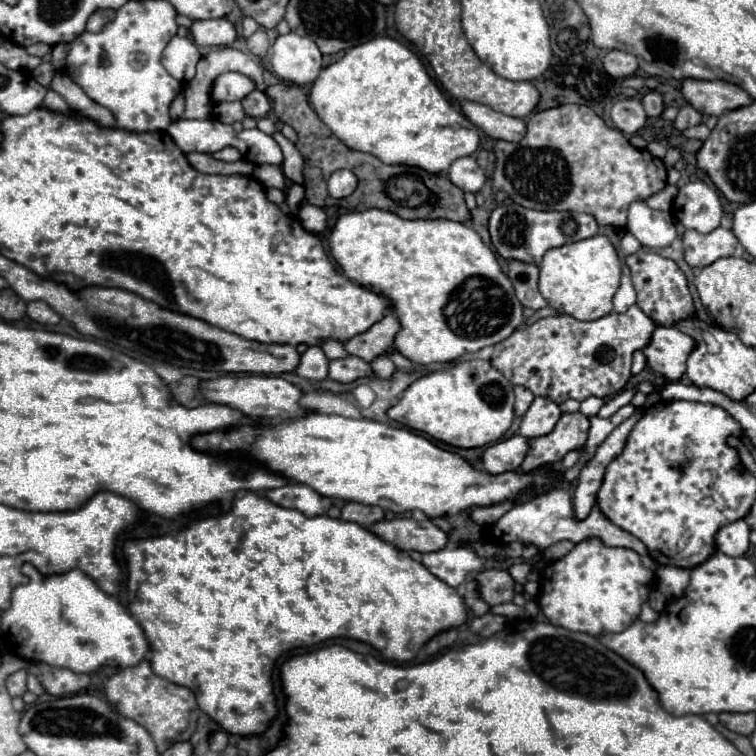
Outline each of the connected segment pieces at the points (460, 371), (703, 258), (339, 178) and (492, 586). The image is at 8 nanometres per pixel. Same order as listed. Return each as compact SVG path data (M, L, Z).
M465 361L465 363L457 363L445 371L435 371L429 373L421 379L417 379L413 385L407 387L407 391L403 393L401 401L397 405L393 405L387 415L391 419L395 419L397 423L427 433L433 439L447 443L451 447L459 447L459 449L475 449L475 447L483 447L489 443L499 441L511 427L513 423L513 385L497 371L491 367L489 361Z
M717 227L711 233L697 233L687 229L683 235L685 261L691 267L707 267L721 257L731 257L737 247L737 239L729 229Z
M347 169L335 171L329 177L329 195L335 197L335 199L349 197L355 191L355 187L357 187L357 177Z
M483 569L479 573L473 575L473 581L477 583L477 593L479 597L489 603L489 605L499 605L499 603L507 603L507 601L513 601L515 597L515 581L513 577L509 575L509 571L505 569Z

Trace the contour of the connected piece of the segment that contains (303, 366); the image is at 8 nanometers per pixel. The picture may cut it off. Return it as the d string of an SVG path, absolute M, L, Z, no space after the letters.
M309 347L303 355L301 355L301 363L295 371L299 377L305 379L315 379L315 381L323 381L329 375L329 359L325 357L321 347Z

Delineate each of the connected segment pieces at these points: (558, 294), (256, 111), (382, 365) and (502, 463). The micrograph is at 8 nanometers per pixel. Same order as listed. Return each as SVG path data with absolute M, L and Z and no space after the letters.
M605 235L549 249L539 269L539 291L559 313L567 313L579 321L593 321L613 311L613 295L619 289L621 277L621 259Z
M251 91L243 101L243 109L245 109L245 115L251 115L255 119L259 117L265 117L269 111L271 111L271 103L267 99L267 93L265 91Z
M377 357L371 361L371 367L379 379L391 379L395 373L395 365L389 357Z
M513 435L511 439L499 441L485 449L483 467L491 475L517 471L523 463L523 455L527 455L527 439L523 439L521 435Z

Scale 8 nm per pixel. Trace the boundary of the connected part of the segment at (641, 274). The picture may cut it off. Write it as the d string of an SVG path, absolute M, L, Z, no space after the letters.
M637 251L635 255L629 255L625 263L631 269L631 279L637 291L637 307L659 327L673 327L675 323L683 319L697 317L697 309L693 305L693 297L687 285L687 277L683 271L675 265L675 261L665 259L661 255L655 255L653 251Z

